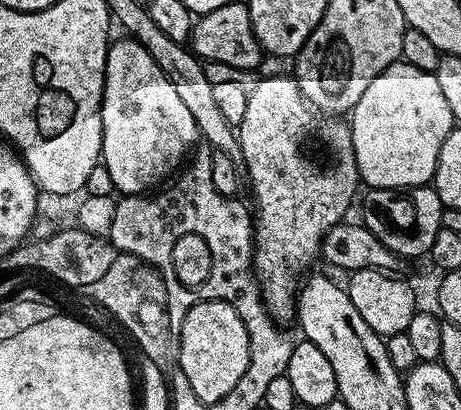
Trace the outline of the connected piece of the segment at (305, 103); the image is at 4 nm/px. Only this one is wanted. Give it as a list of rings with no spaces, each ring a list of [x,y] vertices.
[[[292,75],[289,76],[265,76],[257,85],[249,88],[249,97],[247,98],[247,114],[243,118],[239,129],[241,137],[241,149],[243,150],[243,158],[245,159],[244,171],[247,173],[247,184],[253,187],[253,200],[255,205],[255,247],[251,253],[253,258],[253,271],[257,278],[257,283],[261,286],[261,294],[265,297],[265,309],[269,315],[278,322],[284,320],[292,321],[297,311],[297,293],[299,288],[299,280],[296,276],[308,266],[314,259],[315,261],[321,254],[321,239],[335,227],[336,224],[342,223],[346,219],[345,216],[349,212],[349,207],[354,207],[355,201],[358,199],[359,177],[357,175],[357,163],[355,162],[355,146],[353,145],[353,129],[344,119],[327,116],[323,112],[318,112],[316,108],[310,104],[309,99],[303,94],[303,90],[299,90],[296,79]]]

